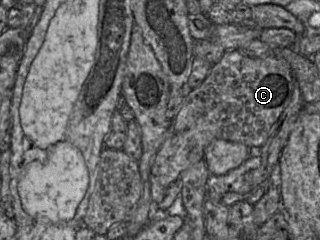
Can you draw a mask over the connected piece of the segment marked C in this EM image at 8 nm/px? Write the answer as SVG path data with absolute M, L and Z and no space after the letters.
M239 50L226 51L223 54L221 60L212 66L210 73L203 81L203 83L199 87L193 89L184 98L183 103L177 115L174 117L174 119L171 122L171 125L166 134L166 139L164 140L162 146L160 147L151 167L151 172L150 172L151 197L154 204L158 204L162 201L164 192L167 189L167 187L173 182L179 180L183 171L185 171L192 164L195 164L200 160L205 160L205 148L212 141L217 139L223 139L231 142L242 143L248 146L249 148L251 147L260 148L266 142L272 126L276 123L276 121L279 119L284 109L289 104L292 97L293 89L294 89L294 77L293 77L291 67L286 60L282 58L277 58L275 56L267 56L265 58L251 58L242 54Z

